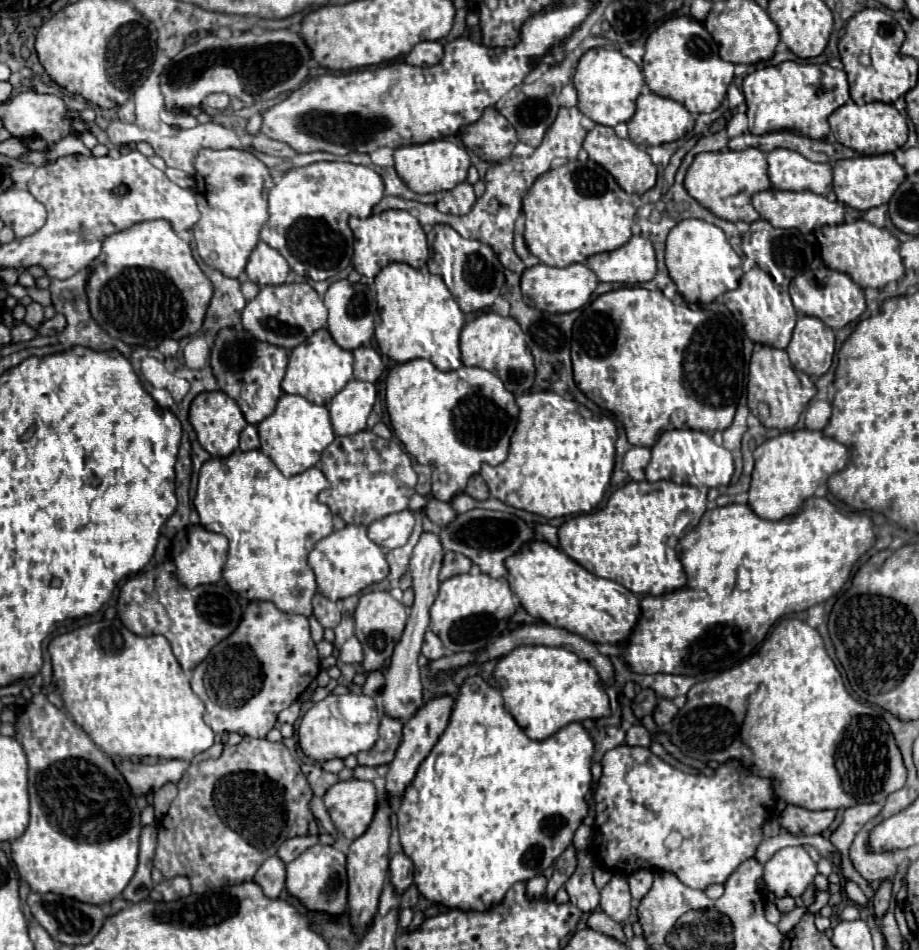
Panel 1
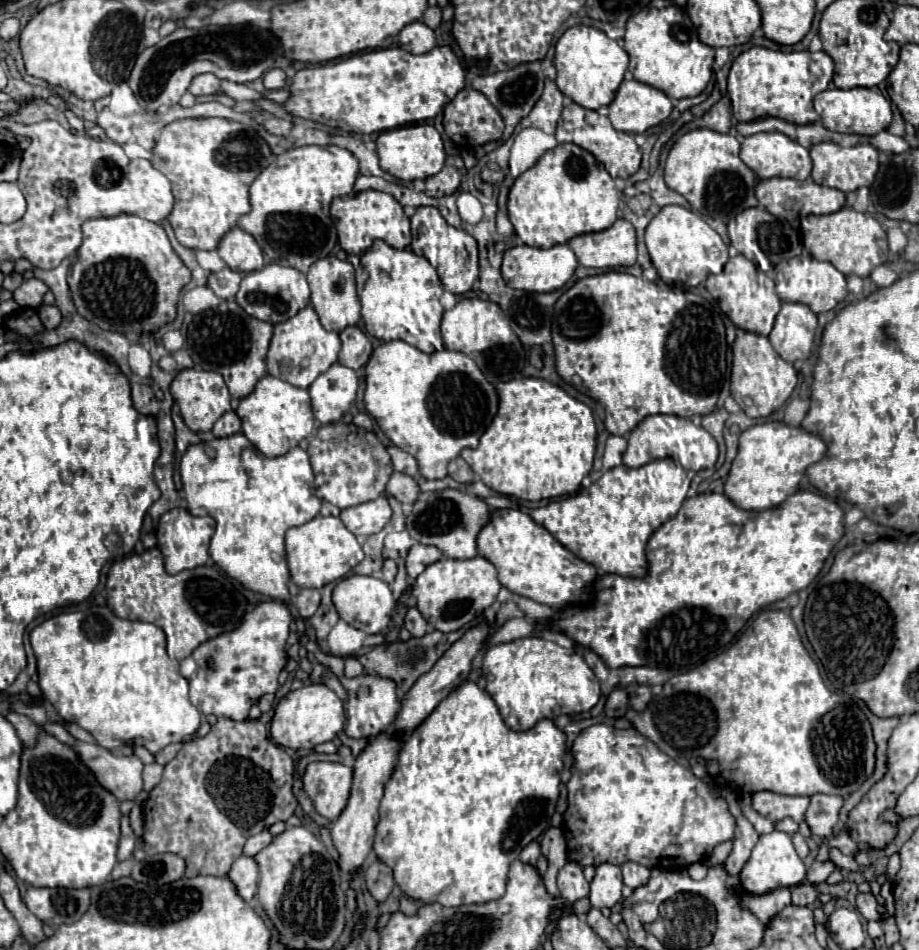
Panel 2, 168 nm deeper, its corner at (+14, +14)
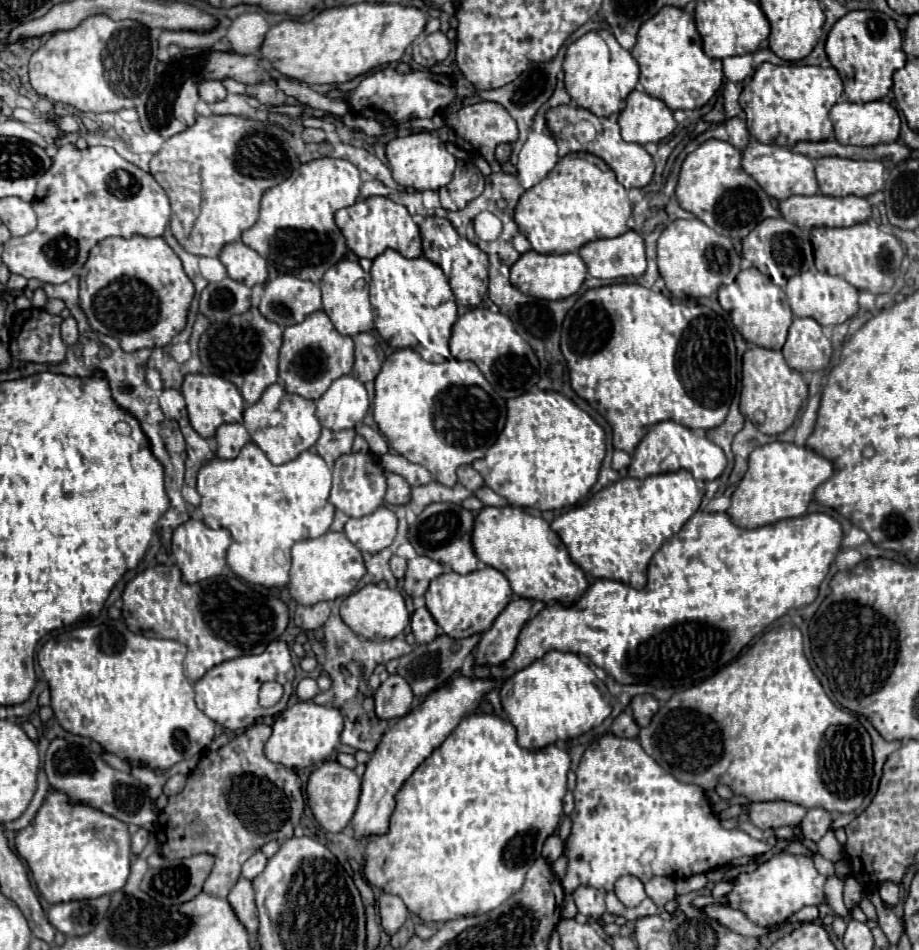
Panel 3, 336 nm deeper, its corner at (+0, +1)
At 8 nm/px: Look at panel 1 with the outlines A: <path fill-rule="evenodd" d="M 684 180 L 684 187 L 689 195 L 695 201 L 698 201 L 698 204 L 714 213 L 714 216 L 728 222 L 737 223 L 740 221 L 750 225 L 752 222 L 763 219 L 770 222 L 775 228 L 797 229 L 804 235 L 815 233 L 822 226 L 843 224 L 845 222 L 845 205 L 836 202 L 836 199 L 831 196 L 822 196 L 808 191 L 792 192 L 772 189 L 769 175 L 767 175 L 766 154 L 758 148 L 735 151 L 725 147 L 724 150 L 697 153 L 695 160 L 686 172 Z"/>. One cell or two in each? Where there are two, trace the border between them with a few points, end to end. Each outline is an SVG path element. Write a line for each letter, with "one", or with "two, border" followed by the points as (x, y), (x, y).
A: two, border (771, 189), (759, 191), (751, 198), (752, 206), (761, 218)

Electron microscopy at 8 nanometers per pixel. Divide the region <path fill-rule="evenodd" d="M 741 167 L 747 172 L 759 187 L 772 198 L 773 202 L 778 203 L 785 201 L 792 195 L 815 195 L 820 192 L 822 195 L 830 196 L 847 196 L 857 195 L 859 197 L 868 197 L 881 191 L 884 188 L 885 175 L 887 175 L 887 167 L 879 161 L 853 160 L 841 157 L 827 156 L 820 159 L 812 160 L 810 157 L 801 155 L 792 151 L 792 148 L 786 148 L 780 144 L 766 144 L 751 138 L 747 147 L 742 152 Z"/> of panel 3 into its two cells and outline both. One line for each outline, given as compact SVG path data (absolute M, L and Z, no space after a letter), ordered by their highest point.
M751 138L742 152L741 167L775 203L785 201L792 195L810 196L820 192L815 178L814 160L780 144L761 143Z
M827 156L814 160L822 195L868 197L884 188L887 167L879 161Z

